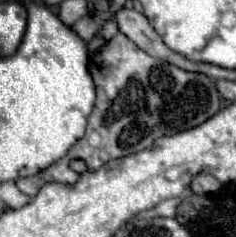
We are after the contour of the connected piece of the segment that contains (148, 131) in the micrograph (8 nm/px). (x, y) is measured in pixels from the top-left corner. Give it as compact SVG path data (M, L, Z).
M122 32L108 40L106 46L90 58L88 68L94 78L98 96L88 118L86 136L70 148L64 160L54 162L36 176L16 180L16 186L24 194L36 196L46 182L74 184L80 174L70 168L70 162L76 158L84 160L88 170L98 170L110 160L150 148L152 142L160 136L170 136L194 128L220 110L220 94L208 76L186 72L164 60L148 56Z

